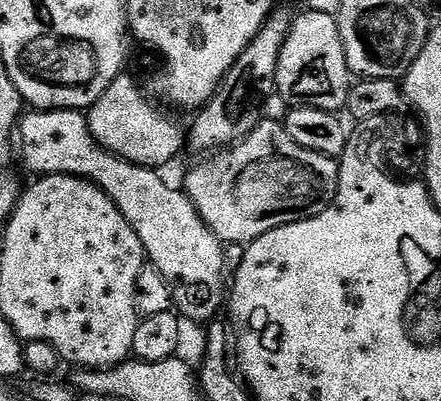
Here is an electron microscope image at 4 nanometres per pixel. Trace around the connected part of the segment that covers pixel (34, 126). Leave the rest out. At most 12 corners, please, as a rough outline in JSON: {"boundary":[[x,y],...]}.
{"boundary":[[77,109],[17,122],[33,175],[109,195],[187,322],[214,319],[224,242],[161,172],[100,147]]}

